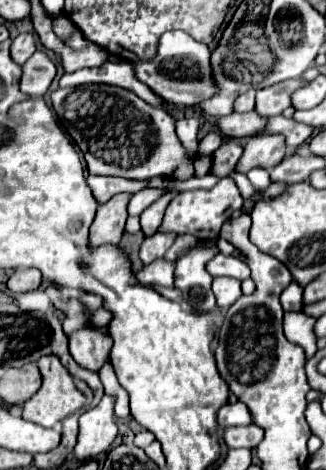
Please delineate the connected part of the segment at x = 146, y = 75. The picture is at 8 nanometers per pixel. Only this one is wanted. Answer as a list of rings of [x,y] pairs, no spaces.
[[[167,32],[159,40],[155,58],[135,60],[133,62],[135,78],[147,84],[155,94],[169,102],[177,104],[197,104],[209,96],[213,96],[211,84],[211,68],[209,68],[209,48],[203,42],[195,42],[189,34],[183,32]]]

